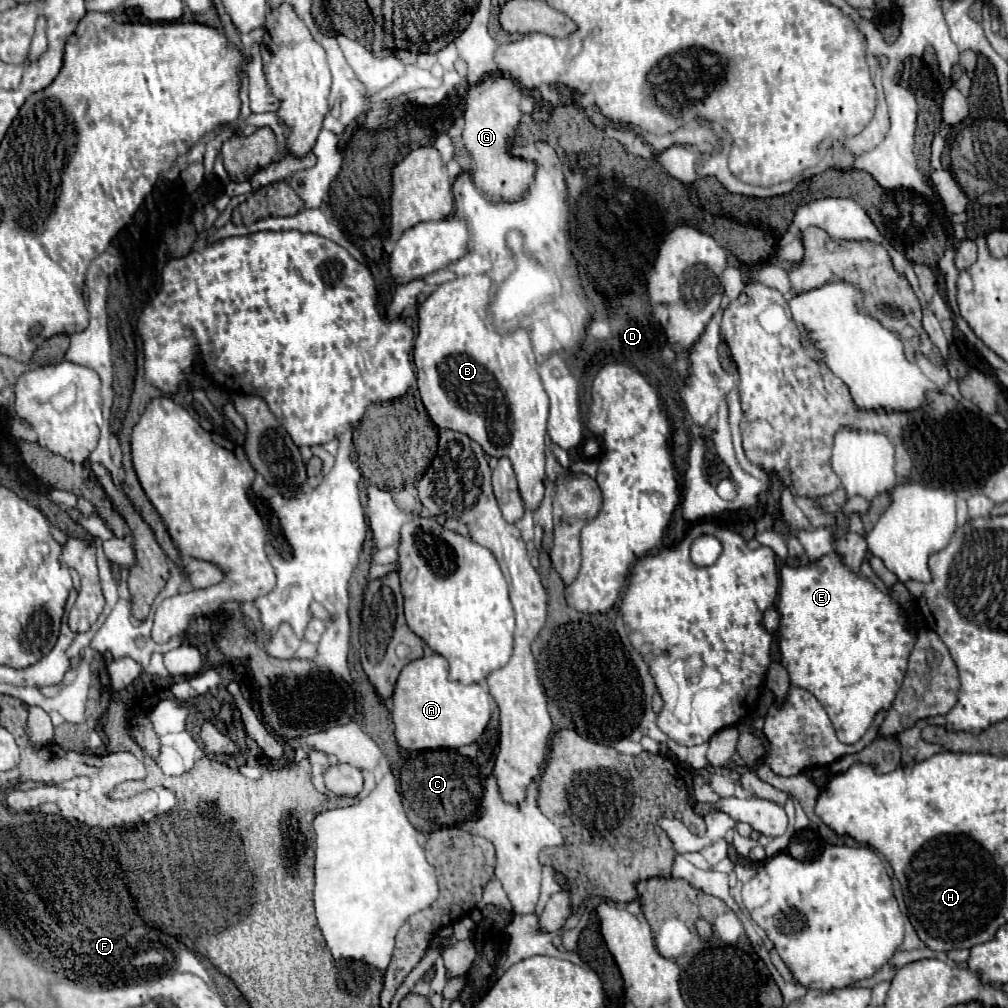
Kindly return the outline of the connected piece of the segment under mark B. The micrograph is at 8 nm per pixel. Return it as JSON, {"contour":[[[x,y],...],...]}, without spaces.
{"contour":[[[480,274],[480,276],[460,276],[456,280],[450,280],[450,282],[444,282],[440,284],[418,308],[418,336],[416,336],[416,342],[414,342],[414,364],[416,364],[416,370],[418,370],[418,388],[420,388],[420,396],[422,396],[422,402],[432,418],[432,422],[438,426],[438,428],[450,428],[450,430],[458,430],[458,432],[464,432],[468,434],[472,440],[476,440],[482,450],[488,454],[488,456],[494,456],[494,458],[510,458],[512,462],[512,468],[516,472],[516,478],[518,478],[518,488],[520,488],[520,496],[522,496],[522,502],[524,502],[524,508],[526,510],[536,510],[544,498],[544,438],[546,438],[546,392],[542,388],[542,382],[540,382],[540,376],[538,376],[538,364],[536,364],[536,358],[534,358],[534,352],[532,352],[532,342],[530,342],[530,336],[526,330],[516,330],[514,334],[498,334],[490,324],[488,324],[488,302],[490,302],[490,286],[492,286],[492,280],[486,276],[486,274]]]}

